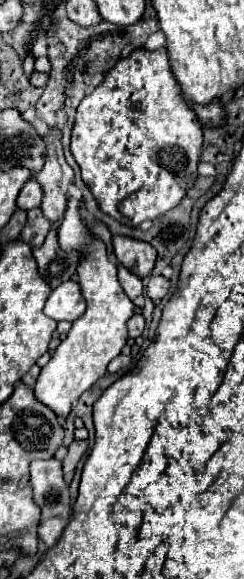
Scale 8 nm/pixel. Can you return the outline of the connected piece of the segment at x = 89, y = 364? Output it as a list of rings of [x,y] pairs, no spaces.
[[[74,198],[68,200],[64,220],[58,228],[58,242],[64,250],[86,252],[86,260],[82,260],[78,266],[78,278],[80,278],[78,282],[80,282],[82,296],[86,298],[88,308],[86,308],[86,314],[72,324],[66,340],[62,340],[62,344],[56,348],[52,360],[42,368],[38,382],[34,386],[34,394],[38,402],[42,402],[44,406],[50,406],[50,410],[54,410],[58,418],[66,420],[72,410],[72,404],[86,390],[90,390],[94,382],[98,382],[106,374],[110,360],[114,360],[126,346],[126,340],[128,340],[126,322],[134,316],[134,304],[130,302],[130,298],[118,284],[116,264],[108,260],[106,246],[100,240],[96,240],[86,230],[84,222],[80,220],[78,200]]]

